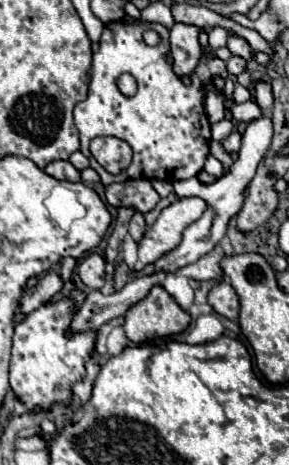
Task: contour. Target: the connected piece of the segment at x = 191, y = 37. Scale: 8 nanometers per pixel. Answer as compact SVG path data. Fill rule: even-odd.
M175 23L171 27L171 55L173 55L173 71L179 77L193 73L201 57L197 25Z

